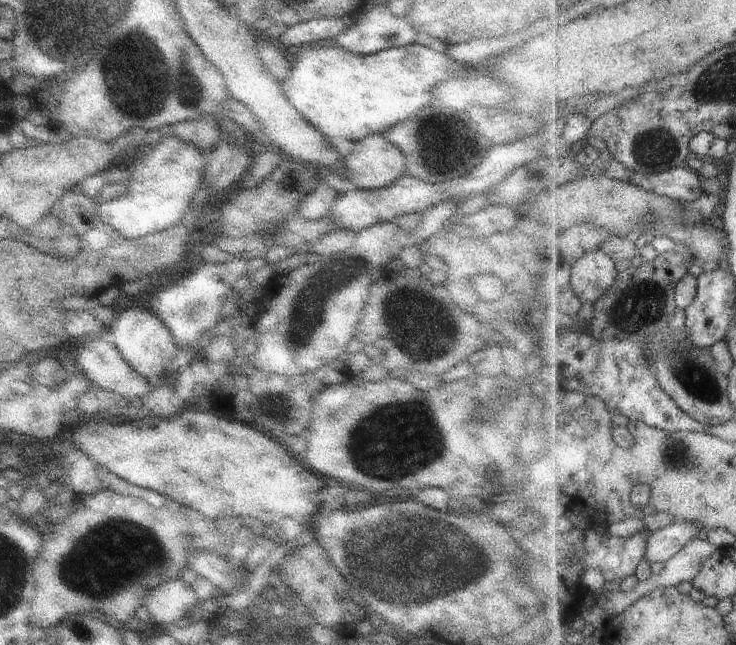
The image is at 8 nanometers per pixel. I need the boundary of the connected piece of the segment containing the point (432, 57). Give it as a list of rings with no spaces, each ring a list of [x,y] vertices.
[[[336,42],[332,44],[303,44],[298,49],[298,56],[292,62],[292,72],[280,82],[282,90],[290,104],[312,124],[316,126],[330,142],[340,148],[340,138],[352,142],[362,140],[371,134],[383,135],[392,126],[416,116],[430,102],[430,88],[436,82],[442,82],[450,76],[462,76],[462,64],[446,54],[438,54],[426,46],[412,43],[410,46],[392,47],[376,54],[350,54],[344,52]]]

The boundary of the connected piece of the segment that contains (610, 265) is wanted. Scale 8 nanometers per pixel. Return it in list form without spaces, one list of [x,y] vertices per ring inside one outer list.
[[[602,249],[588,252],[571,267],[570,284],[585,303],[595,303],[616,284],[618,264]]]

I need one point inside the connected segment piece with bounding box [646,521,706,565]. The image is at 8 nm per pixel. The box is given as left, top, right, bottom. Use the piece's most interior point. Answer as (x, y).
(666, 544)

